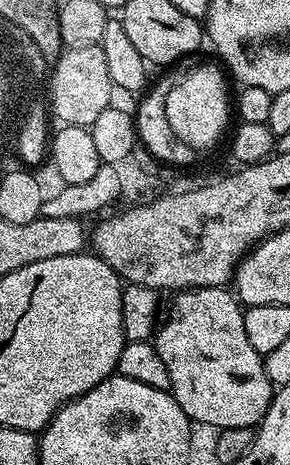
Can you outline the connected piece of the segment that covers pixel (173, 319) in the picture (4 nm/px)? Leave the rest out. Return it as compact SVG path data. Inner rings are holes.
M211 286L182 290L173 298L176 299L172 302L172 315L159 323L154 335L156 351L170 376L172 401L177 402L193 423L205 422L216 426L217 431L259 426L272 403L274 387L266 376L264 355L259 354L246 337L244 310L235 293L223 286Z

